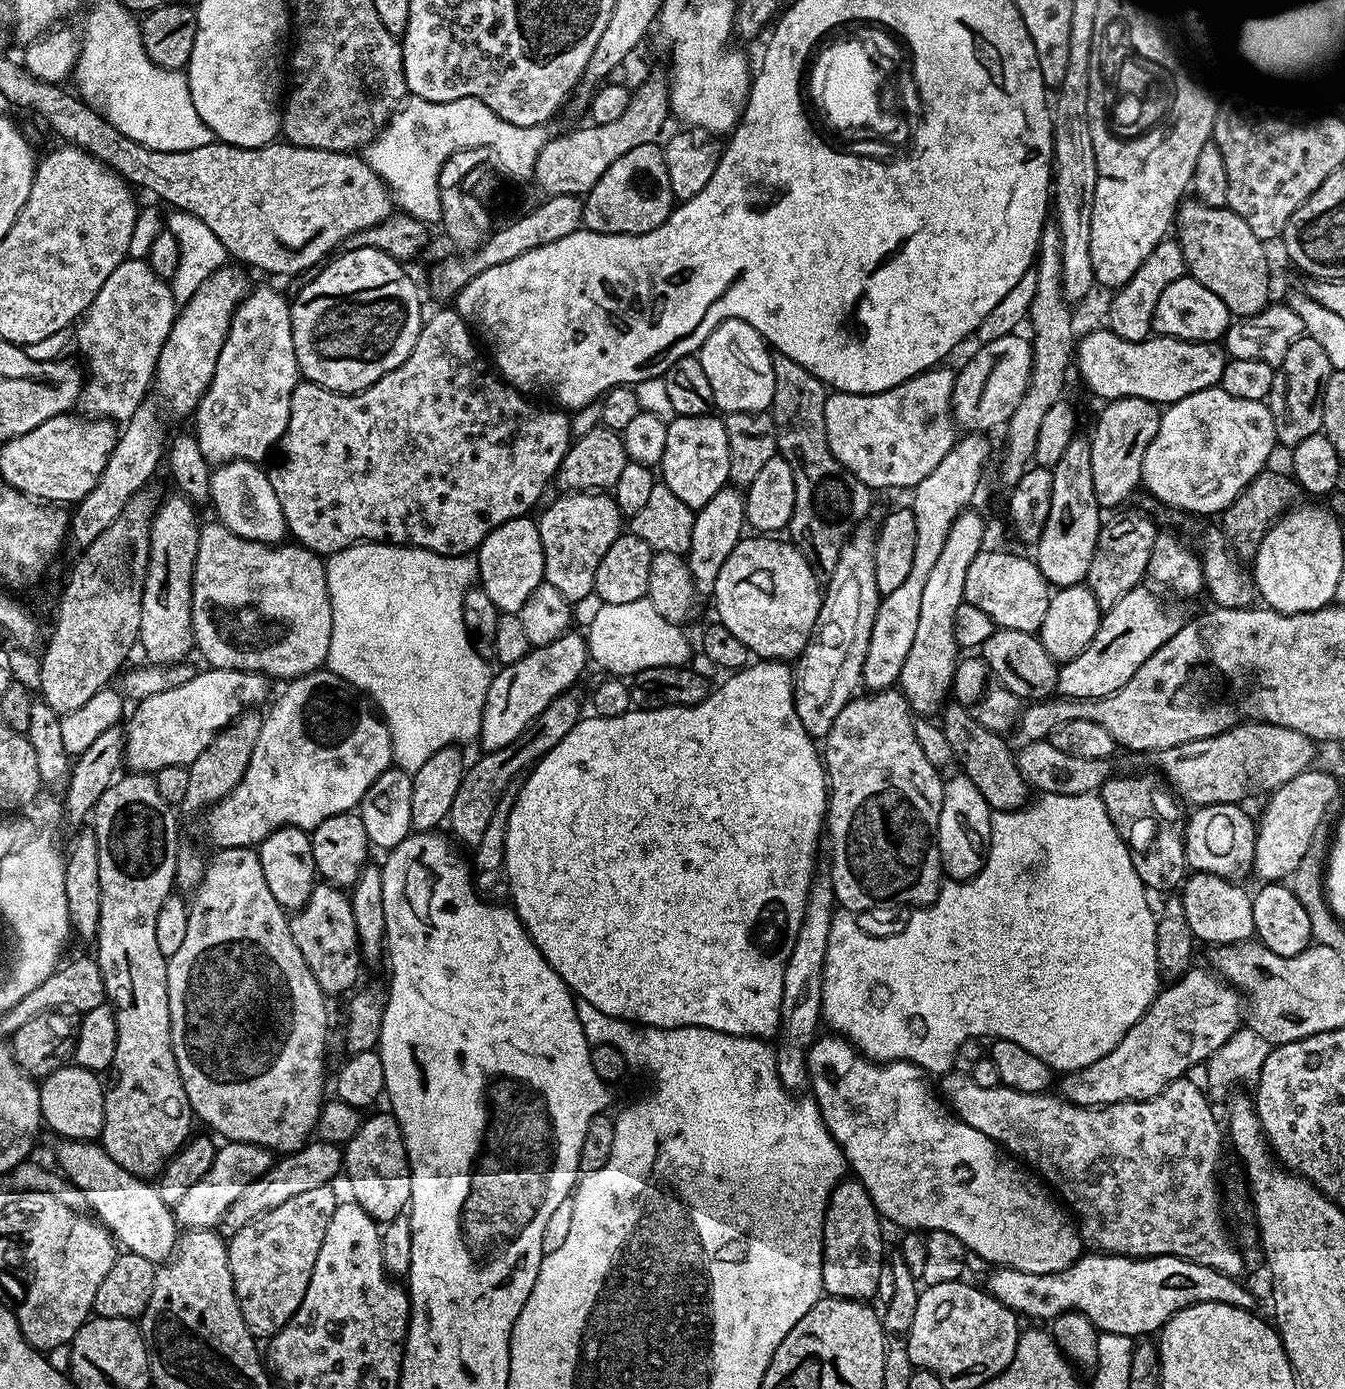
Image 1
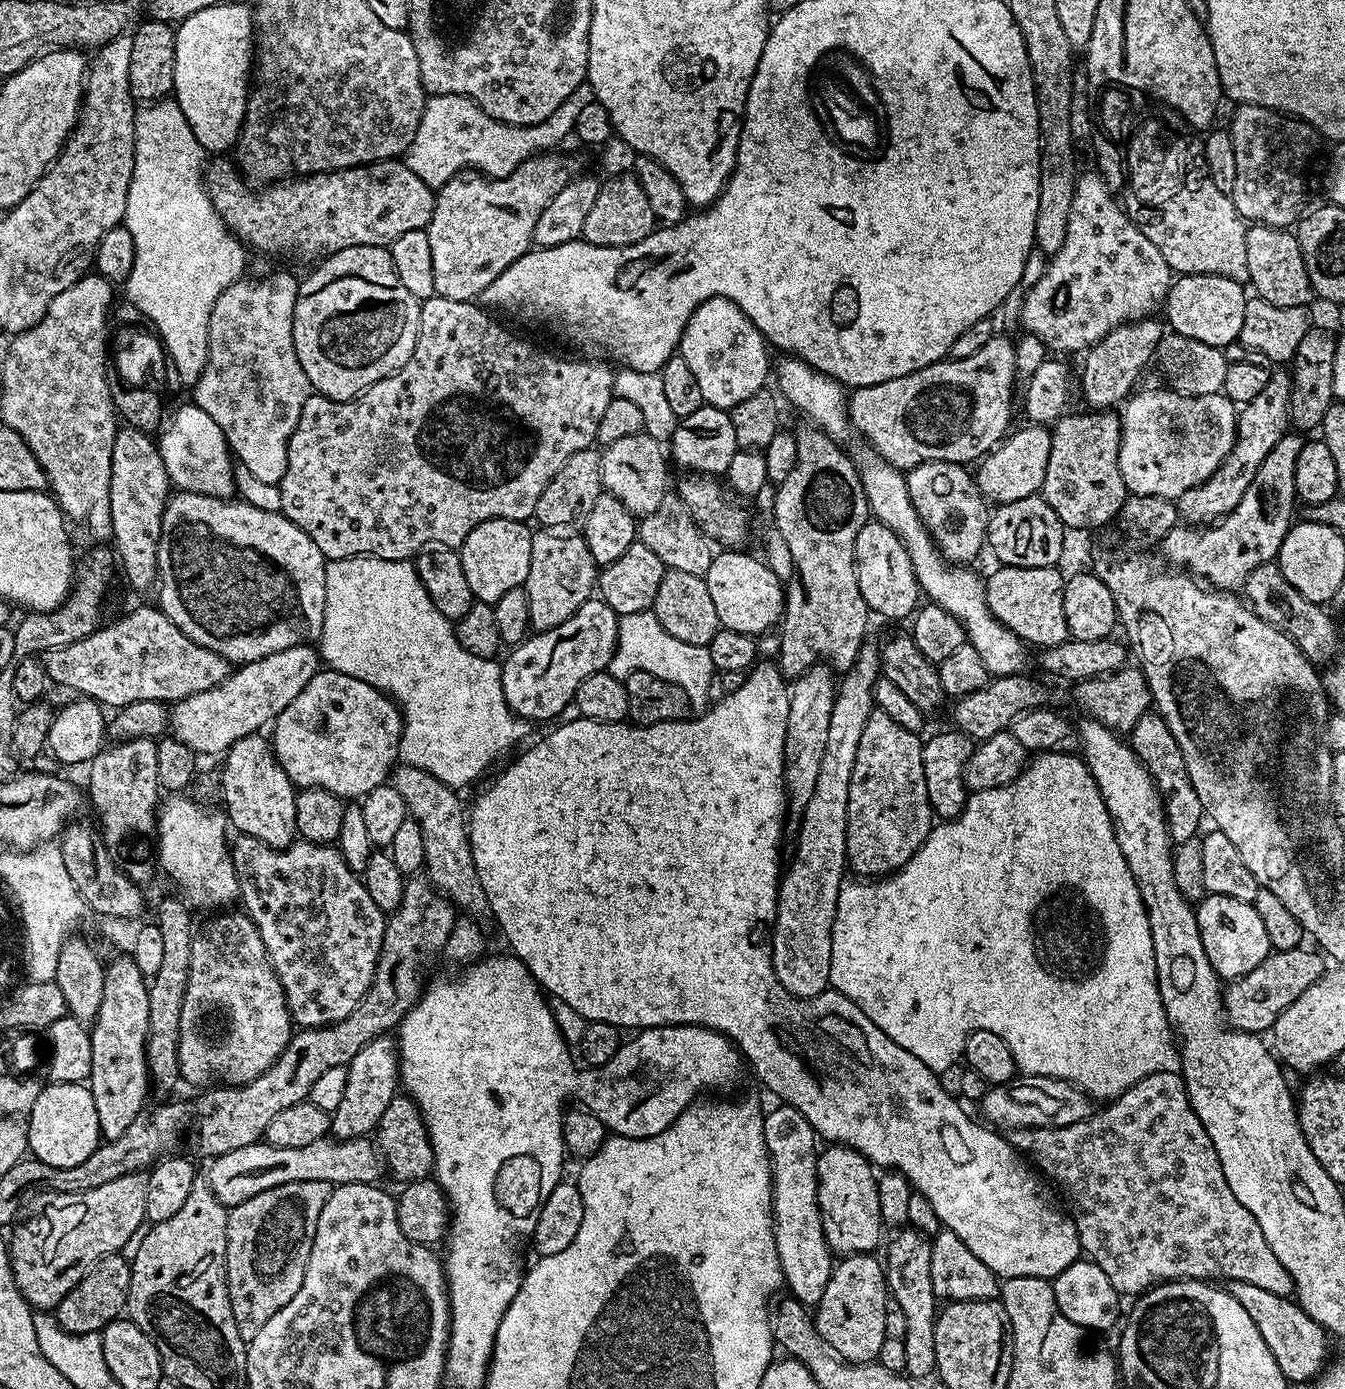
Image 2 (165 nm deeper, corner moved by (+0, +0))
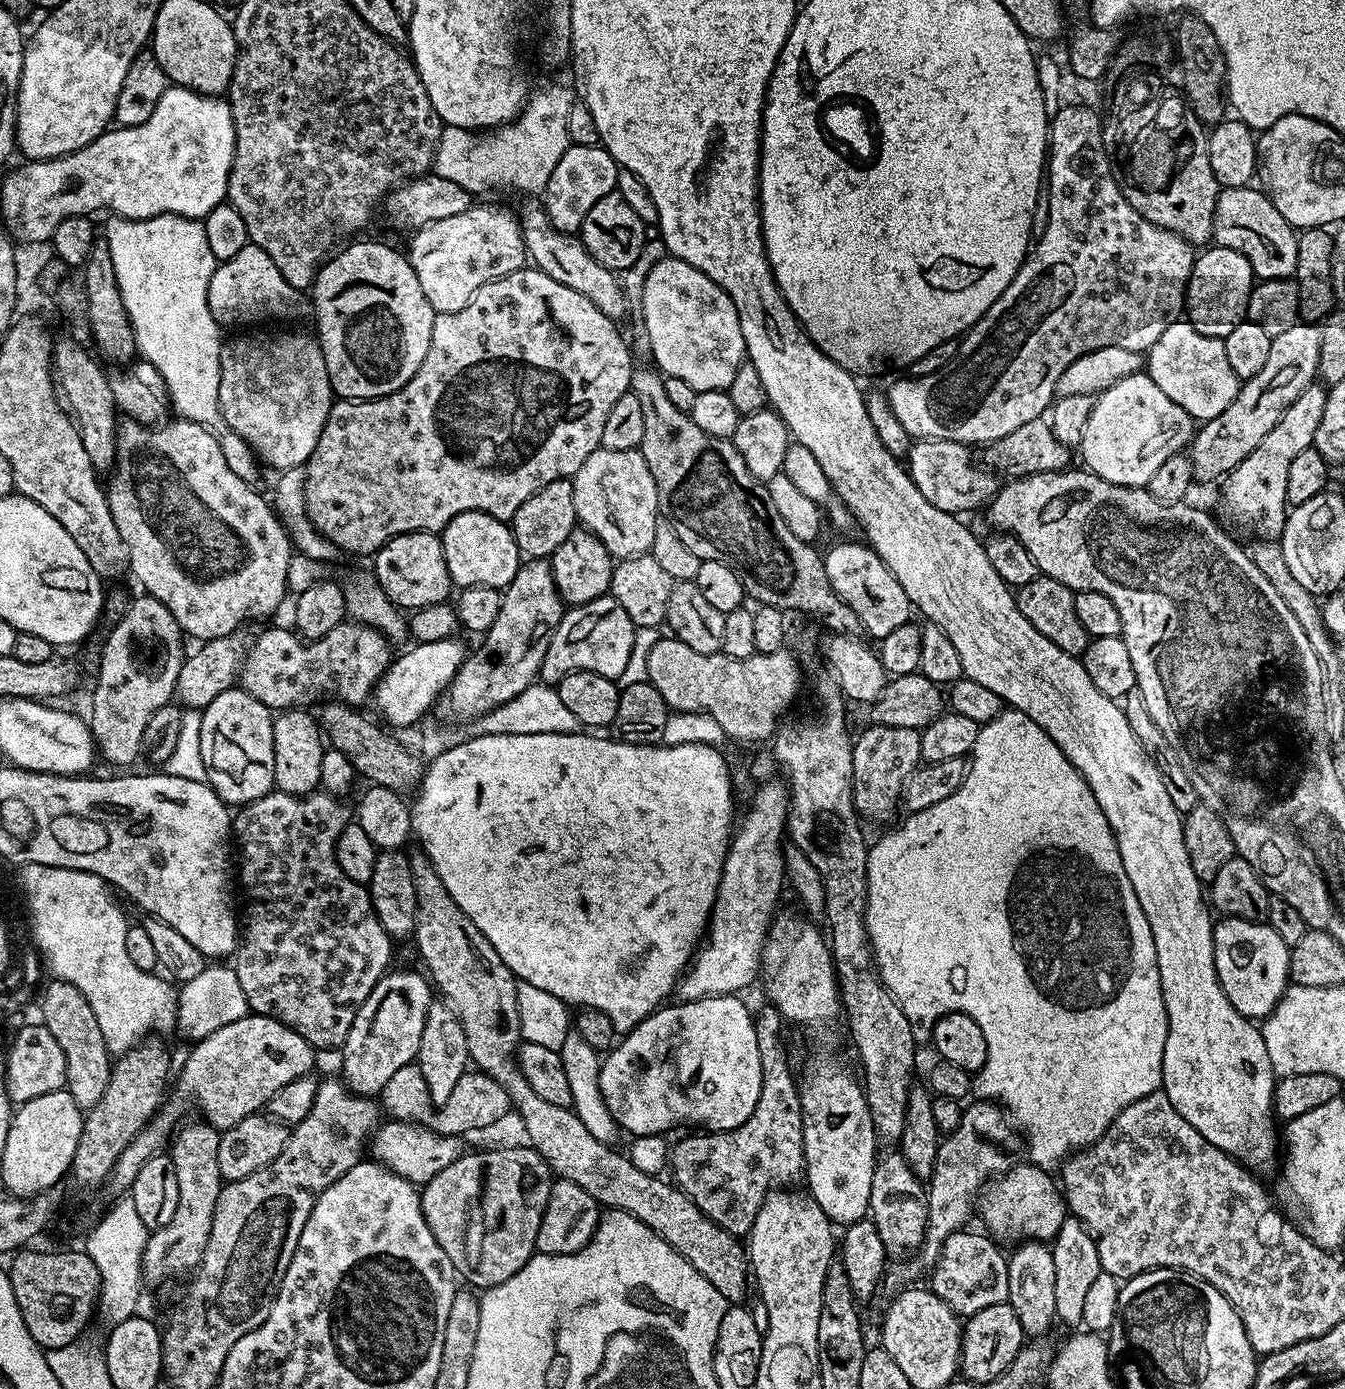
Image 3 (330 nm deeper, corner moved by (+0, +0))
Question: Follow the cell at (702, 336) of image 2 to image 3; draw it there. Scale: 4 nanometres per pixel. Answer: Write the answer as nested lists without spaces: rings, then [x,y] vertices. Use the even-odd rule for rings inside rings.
[[[663,258],[644,276],[644,289],[640,292],[640,312],[644,315],[642,327],[650,336],[651,359],[654,361],[655,367],[659,369],[664,376],[673,376],[674,378],[682,378],[682,382],[687,382],[689,386],[694,386],[696,393],[705,392],[706,390],[718,390],[723,392],[730,386],[730,382],[734,382],[734,374],[738,374],[738,370],[746,362],[746,353],[744,350],[744,339],[742,338],[742,326],[738,322],[738,310],[734,310],[734,302],[726,294],[726,290],[722,286],[718,286],[710,278],[706,278],[706,274],[702,274],[702,270],[698,270],[694,266],[690,266],[686,262],[675,258]]]

